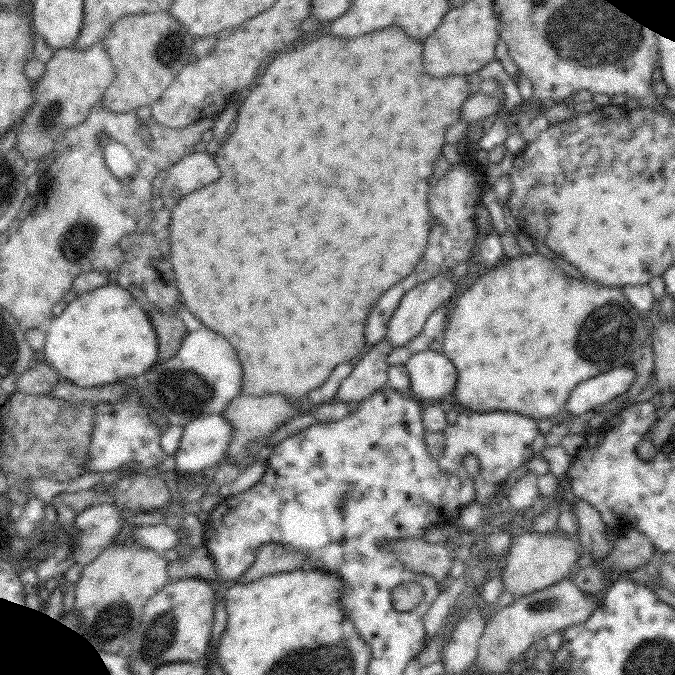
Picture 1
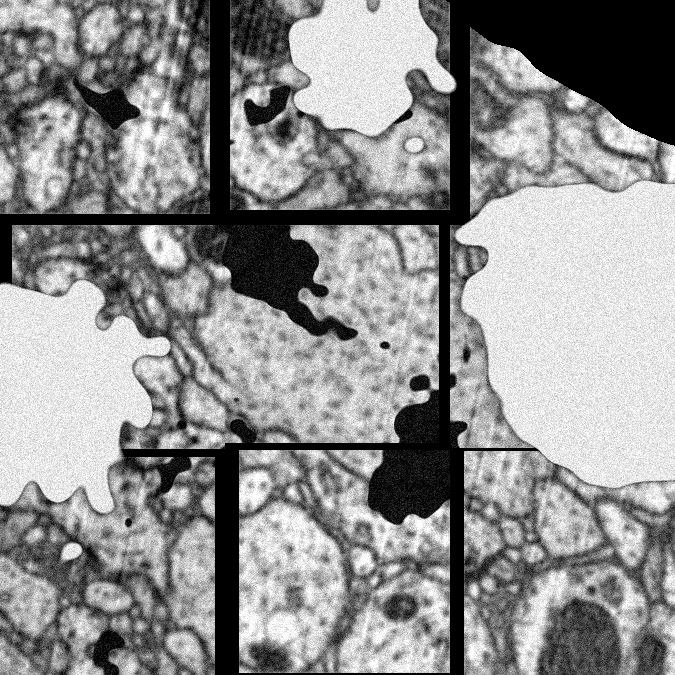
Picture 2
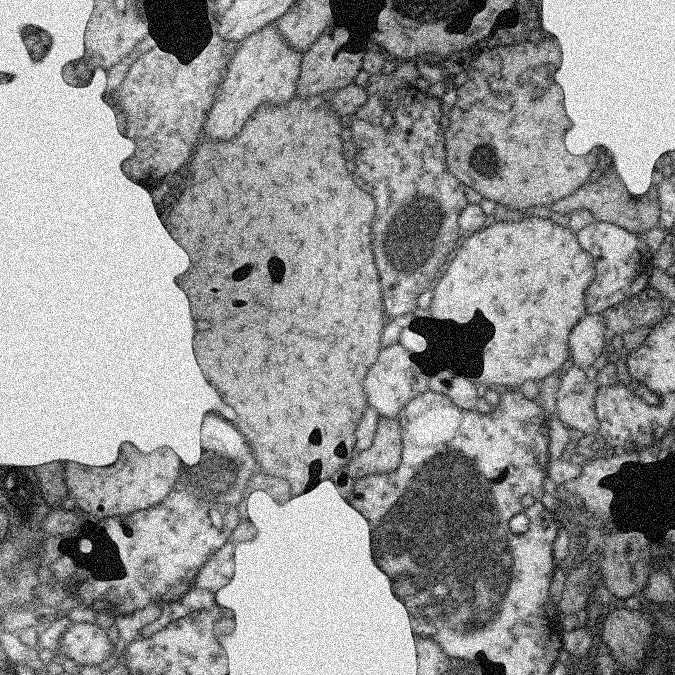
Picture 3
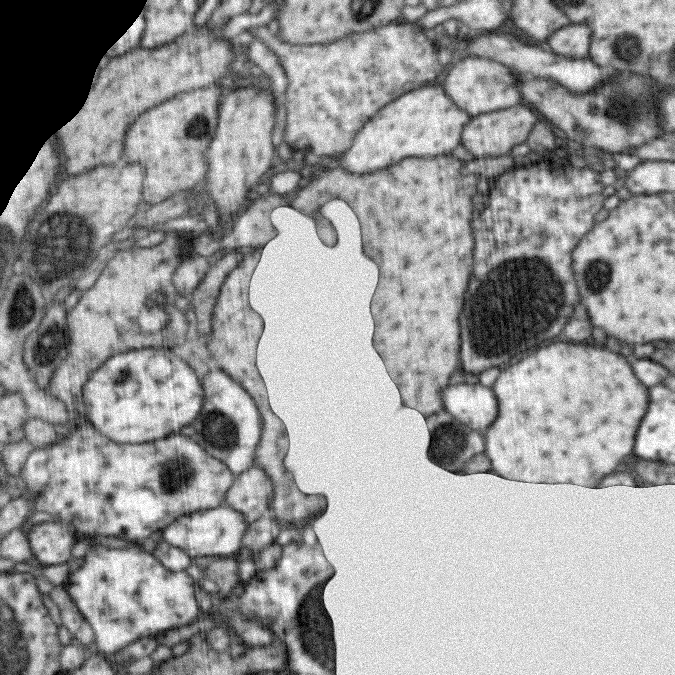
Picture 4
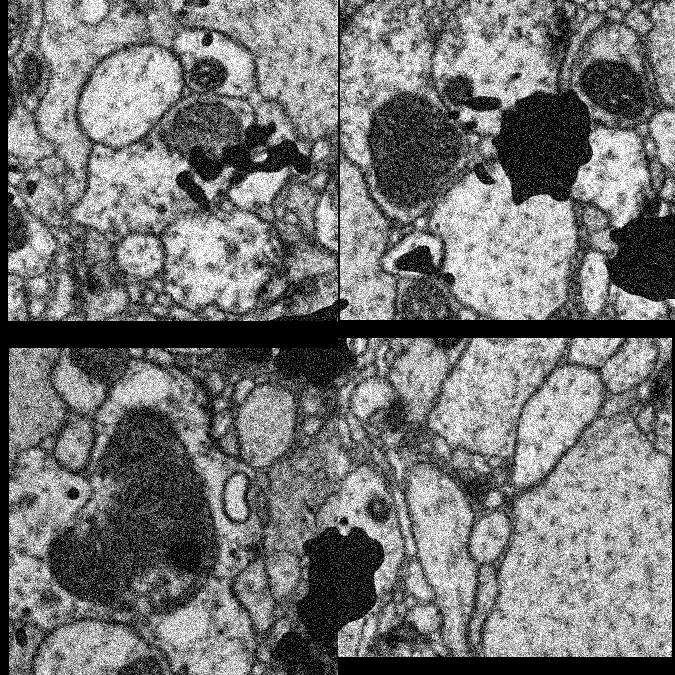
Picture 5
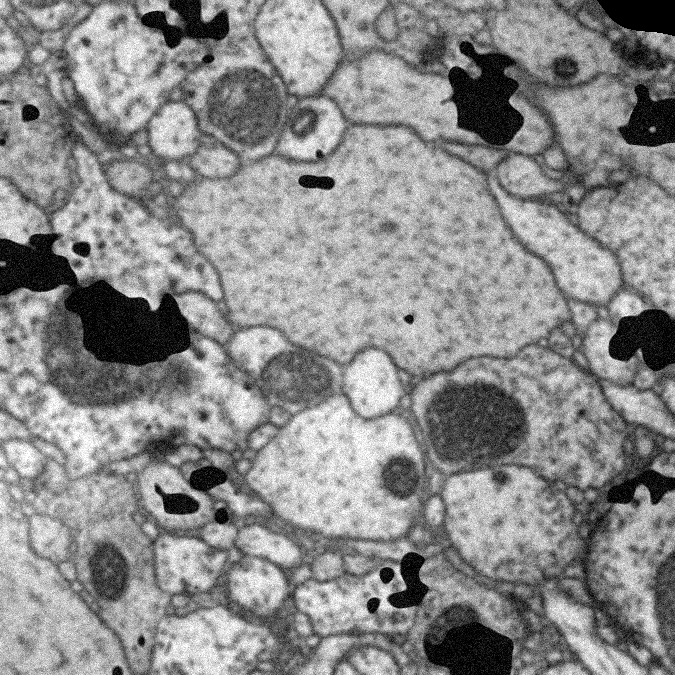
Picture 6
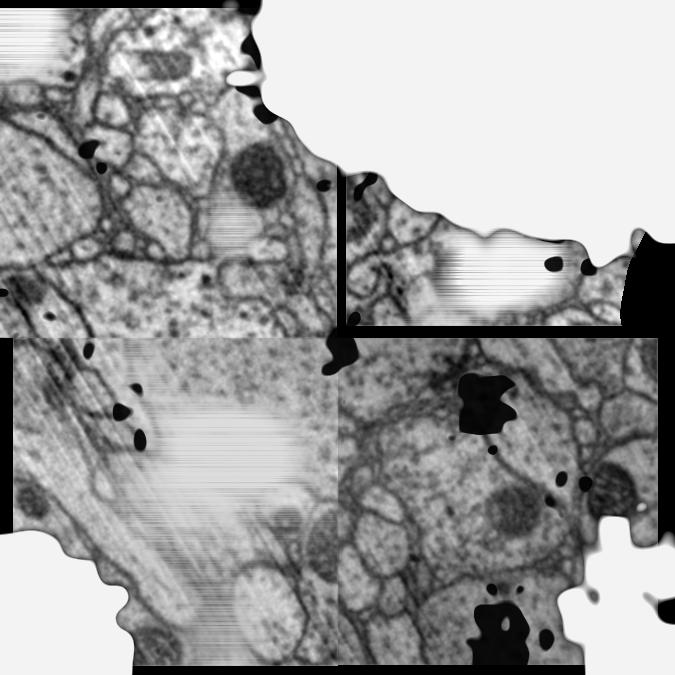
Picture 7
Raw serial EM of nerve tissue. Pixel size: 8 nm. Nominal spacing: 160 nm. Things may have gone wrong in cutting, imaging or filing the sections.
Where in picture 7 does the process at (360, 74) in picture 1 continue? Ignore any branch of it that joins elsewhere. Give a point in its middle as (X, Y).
(255, 380)

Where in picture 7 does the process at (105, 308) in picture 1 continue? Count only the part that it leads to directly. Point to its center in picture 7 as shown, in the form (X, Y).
(265, 603)

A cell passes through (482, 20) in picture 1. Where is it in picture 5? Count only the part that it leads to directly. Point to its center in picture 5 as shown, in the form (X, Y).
(634, 361)

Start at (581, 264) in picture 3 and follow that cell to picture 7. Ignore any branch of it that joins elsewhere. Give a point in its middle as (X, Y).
(17, 198)

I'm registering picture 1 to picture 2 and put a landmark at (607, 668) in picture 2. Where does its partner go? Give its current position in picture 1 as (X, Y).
(602, 5)

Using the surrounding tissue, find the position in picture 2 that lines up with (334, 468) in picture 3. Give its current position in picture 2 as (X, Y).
(187, 339)

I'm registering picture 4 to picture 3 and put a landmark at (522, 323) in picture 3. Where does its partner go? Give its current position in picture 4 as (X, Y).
(577, 444)

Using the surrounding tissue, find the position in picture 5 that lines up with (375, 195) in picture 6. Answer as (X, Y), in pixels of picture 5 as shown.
(561, 651)

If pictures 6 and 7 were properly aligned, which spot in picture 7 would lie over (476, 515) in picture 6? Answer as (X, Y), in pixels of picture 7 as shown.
(547, 424)

